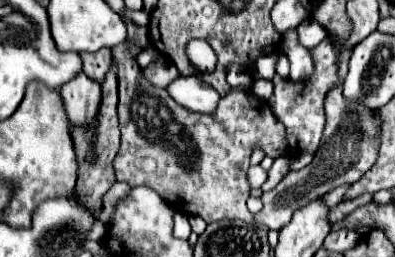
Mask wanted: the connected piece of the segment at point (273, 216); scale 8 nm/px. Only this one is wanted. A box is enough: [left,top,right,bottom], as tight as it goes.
[254,84,379,231]

